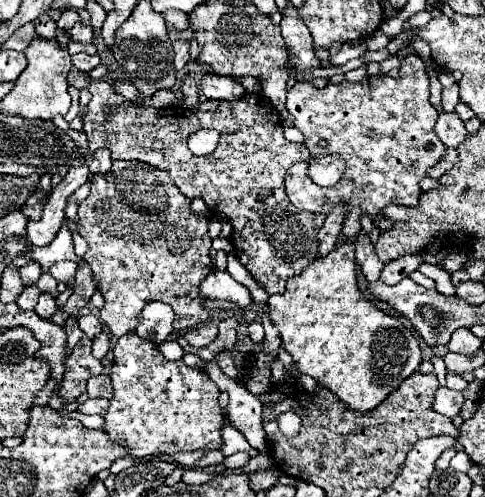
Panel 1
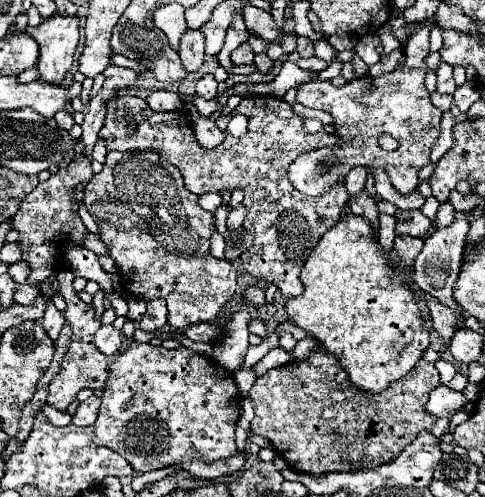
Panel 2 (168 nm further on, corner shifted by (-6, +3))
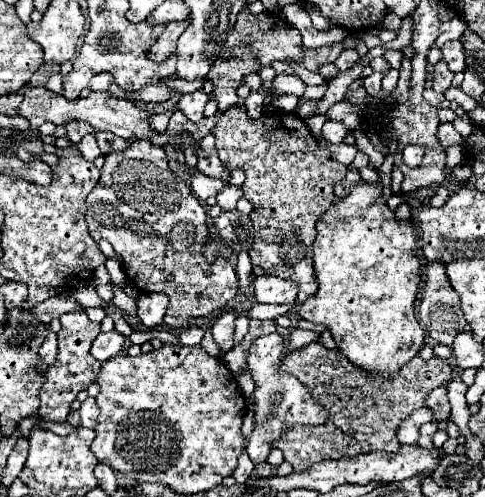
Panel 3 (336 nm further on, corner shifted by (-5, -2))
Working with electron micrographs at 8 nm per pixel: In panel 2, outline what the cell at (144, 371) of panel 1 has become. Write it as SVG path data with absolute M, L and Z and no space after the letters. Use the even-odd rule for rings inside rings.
M131 341L129 347L109 367L109 377L103 391L101 409L93 425L93 441L117 451L139 473L169 467L187 459L217 461L237 453L235 425L241 417L241 393L237 391L233 375L213 359L209 361L207 357L185 347L169 351L165 347Z

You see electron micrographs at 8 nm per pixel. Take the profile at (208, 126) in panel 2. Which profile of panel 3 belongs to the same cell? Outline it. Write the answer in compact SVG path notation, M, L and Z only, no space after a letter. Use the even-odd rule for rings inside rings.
M208 134L206 138L200 140L200 156L198 156L198 166L196 166L204 176L218 178L224 182L230 182L230 170L226 170L216 154L214 148L214 136Z

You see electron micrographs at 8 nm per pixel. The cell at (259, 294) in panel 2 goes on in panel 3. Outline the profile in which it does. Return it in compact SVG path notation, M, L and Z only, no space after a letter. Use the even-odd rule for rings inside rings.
M264 274L254 280L254 298L256 302L264 304L284 304L284 302L294 302L298 294L296 282Z

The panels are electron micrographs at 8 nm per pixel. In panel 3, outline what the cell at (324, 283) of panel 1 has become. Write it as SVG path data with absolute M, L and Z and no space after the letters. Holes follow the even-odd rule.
M382 182L352 184L350 194L332 204L316 224L314 270L320 290L300 306L300 316L324 324L332 332L338 350L364 370L394 374L410 362L424 346L424 330L420 328L414 312L414 300L420 286L420 258L418 258L418 232L412 220L398 220L382 198Z

